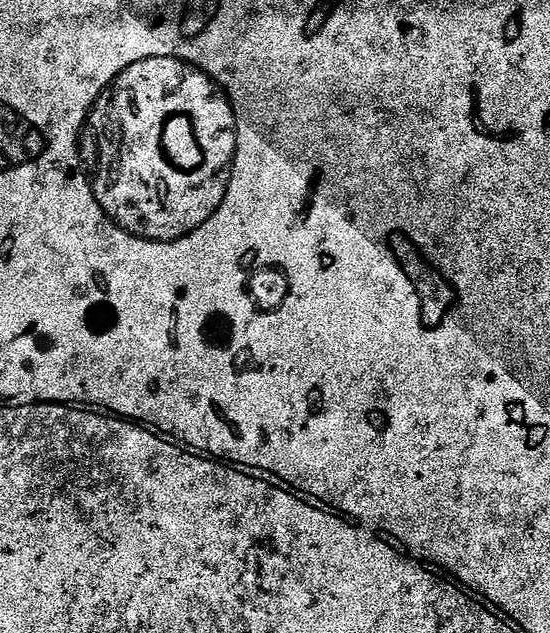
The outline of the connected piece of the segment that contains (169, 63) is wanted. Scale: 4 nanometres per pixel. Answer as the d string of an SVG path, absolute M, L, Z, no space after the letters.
M144 58L123 72L120 79L126 84L134 84L134 92L138 92L138 104L134 108L122 108L126 116L126 140L130 140L130 148L134 148L134 156L142 156L138 164L142 168L166 168L166 176L170 180L182 180L178 172L170 172L170 164L162 160L162 152L158 152L158 128L162 128L162 120L170 116L170 112L190 112L194 120L198 120L198 140L202 140L202 148L210 152L210 168L222 168L226 160L230 160L230 152L234 152L234 116L230 116L230 104L218 96L218 88L210 84L210 76L201 72L195 64L180 58Z

